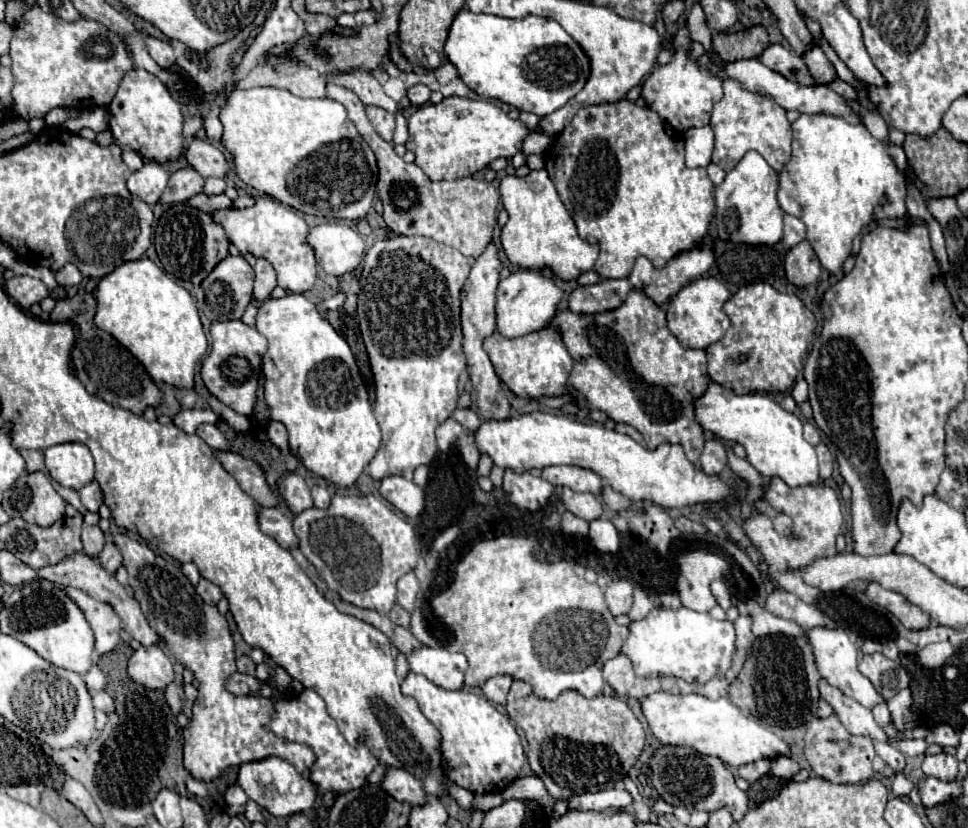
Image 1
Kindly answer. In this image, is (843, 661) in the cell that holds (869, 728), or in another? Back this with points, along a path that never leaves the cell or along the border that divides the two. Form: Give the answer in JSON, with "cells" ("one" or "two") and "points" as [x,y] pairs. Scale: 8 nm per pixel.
{"cells":"two","points":[[822,679],[825,679],[832,687],[840,689],[844,695],[861,703],[866,709],[872,710]]}

